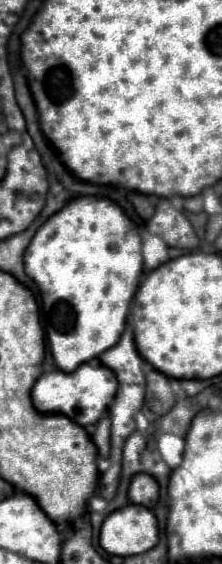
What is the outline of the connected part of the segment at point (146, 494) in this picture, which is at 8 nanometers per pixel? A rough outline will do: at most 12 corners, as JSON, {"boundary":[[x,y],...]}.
{"boundary":[[146,473],[130,483],[128,497],[132,503],[150,509],[156,507],[156,479]]}

